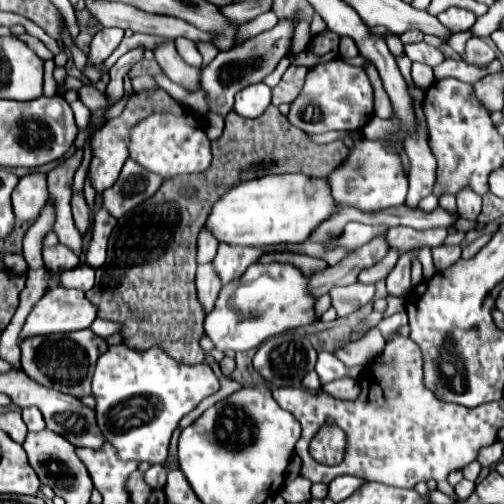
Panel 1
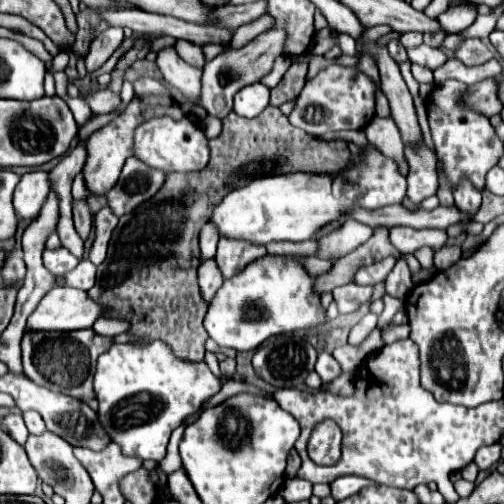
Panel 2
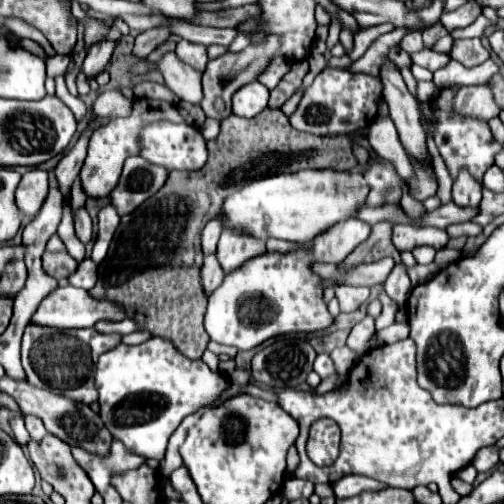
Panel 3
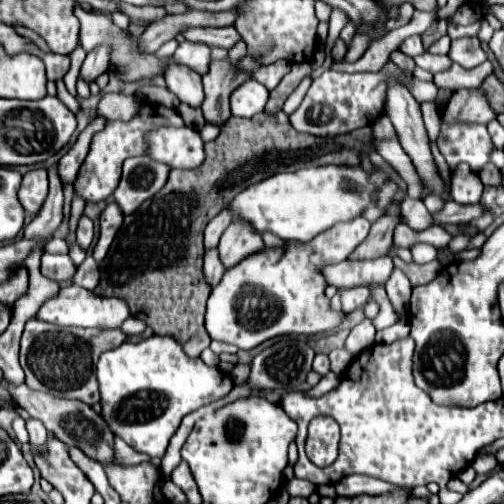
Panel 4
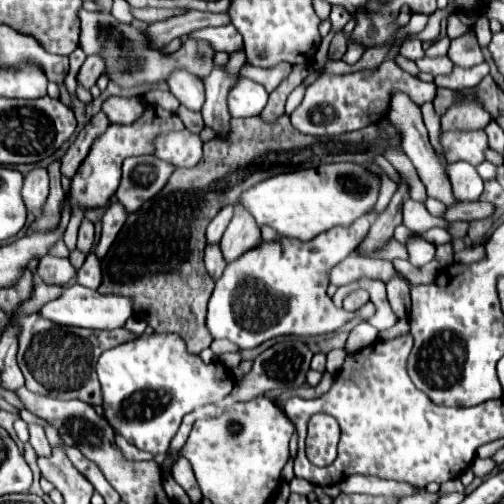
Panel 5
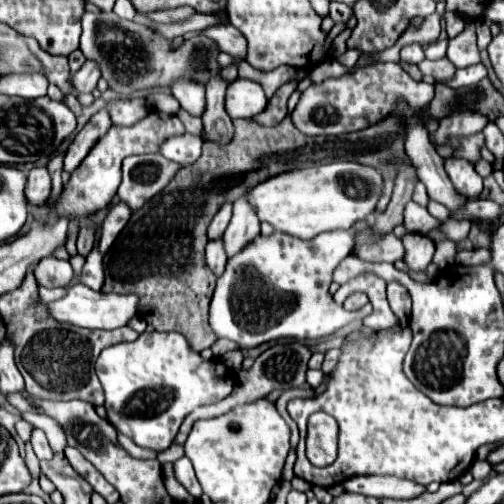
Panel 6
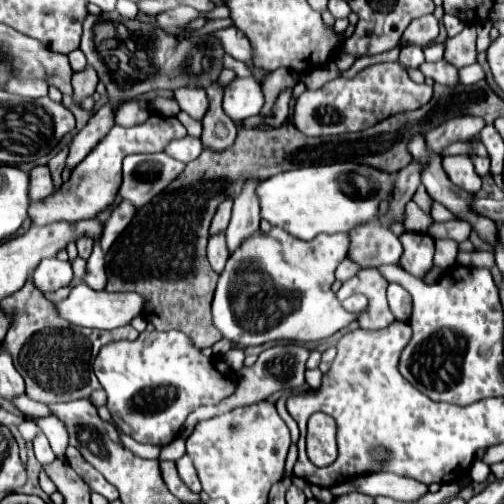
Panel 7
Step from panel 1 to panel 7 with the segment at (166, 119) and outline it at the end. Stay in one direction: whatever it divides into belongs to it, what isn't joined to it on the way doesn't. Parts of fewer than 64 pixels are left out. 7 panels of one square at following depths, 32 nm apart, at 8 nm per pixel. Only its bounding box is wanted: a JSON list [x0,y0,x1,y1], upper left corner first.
[164,136,202,164]

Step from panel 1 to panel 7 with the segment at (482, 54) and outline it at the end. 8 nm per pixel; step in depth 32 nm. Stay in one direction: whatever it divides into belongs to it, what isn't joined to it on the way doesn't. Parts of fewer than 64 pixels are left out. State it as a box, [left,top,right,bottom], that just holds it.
[444,24,476,68]

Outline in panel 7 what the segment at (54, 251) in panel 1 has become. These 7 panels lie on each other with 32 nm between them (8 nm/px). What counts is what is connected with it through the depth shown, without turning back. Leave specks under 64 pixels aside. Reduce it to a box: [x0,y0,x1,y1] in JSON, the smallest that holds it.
[32,258,72,294]

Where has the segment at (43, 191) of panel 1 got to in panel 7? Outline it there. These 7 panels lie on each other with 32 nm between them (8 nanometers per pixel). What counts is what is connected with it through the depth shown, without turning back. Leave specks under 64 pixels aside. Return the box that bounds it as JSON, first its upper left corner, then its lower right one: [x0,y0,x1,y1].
[30,166,54,200]

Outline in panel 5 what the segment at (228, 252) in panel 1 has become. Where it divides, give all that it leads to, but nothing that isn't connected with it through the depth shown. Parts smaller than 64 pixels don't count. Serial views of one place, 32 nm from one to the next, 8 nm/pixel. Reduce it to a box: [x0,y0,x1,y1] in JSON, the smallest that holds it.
[220,204,260,262]

